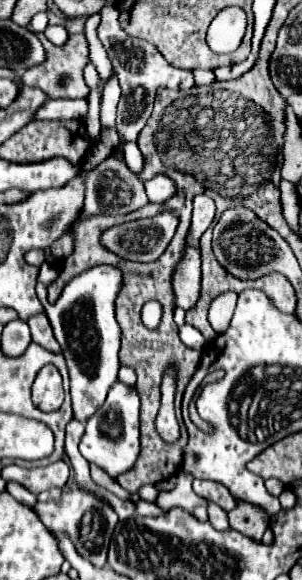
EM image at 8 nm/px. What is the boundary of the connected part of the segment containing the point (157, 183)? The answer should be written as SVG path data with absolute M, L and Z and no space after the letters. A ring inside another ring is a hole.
M157 175L144 183L145 191L151 203L163 203L173 197L175 185L165 175Z

